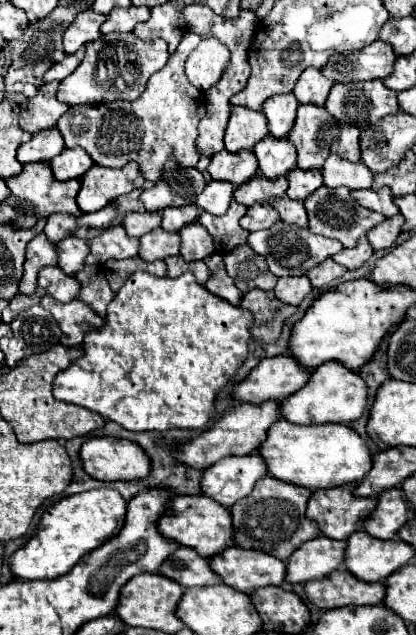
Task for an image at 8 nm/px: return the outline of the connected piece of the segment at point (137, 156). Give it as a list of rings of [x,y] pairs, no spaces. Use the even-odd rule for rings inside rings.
[[[187,32],[173,56],[169,56],[165,68],[149,78],[145,92],[133,100],[115,100],[107,104],[77,104],[71,106],[59,120],[57,130],[65,138],[67,148],[81,146],[93,158],[95,164],[107,168],[123,168],[127,162],[137,162],[153,184],[163,170],[169,156],[175,156],[181,164],[195,168],[201,154],[197,150],[197,124],[205,116],[205,96],[185,76],[185,60],[197,48],[199,36]],[[155,146],[155,162],[153,162]]]

